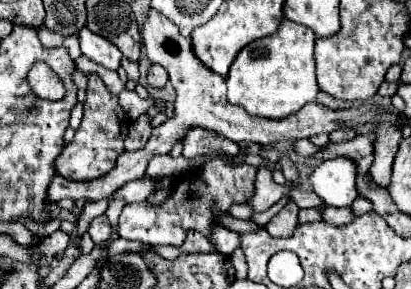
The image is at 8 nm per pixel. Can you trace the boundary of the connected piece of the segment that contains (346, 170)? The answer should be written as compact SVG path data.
M349 157L321 161L311 173L313 191L333 207L349 207L357 199L357 165Z

